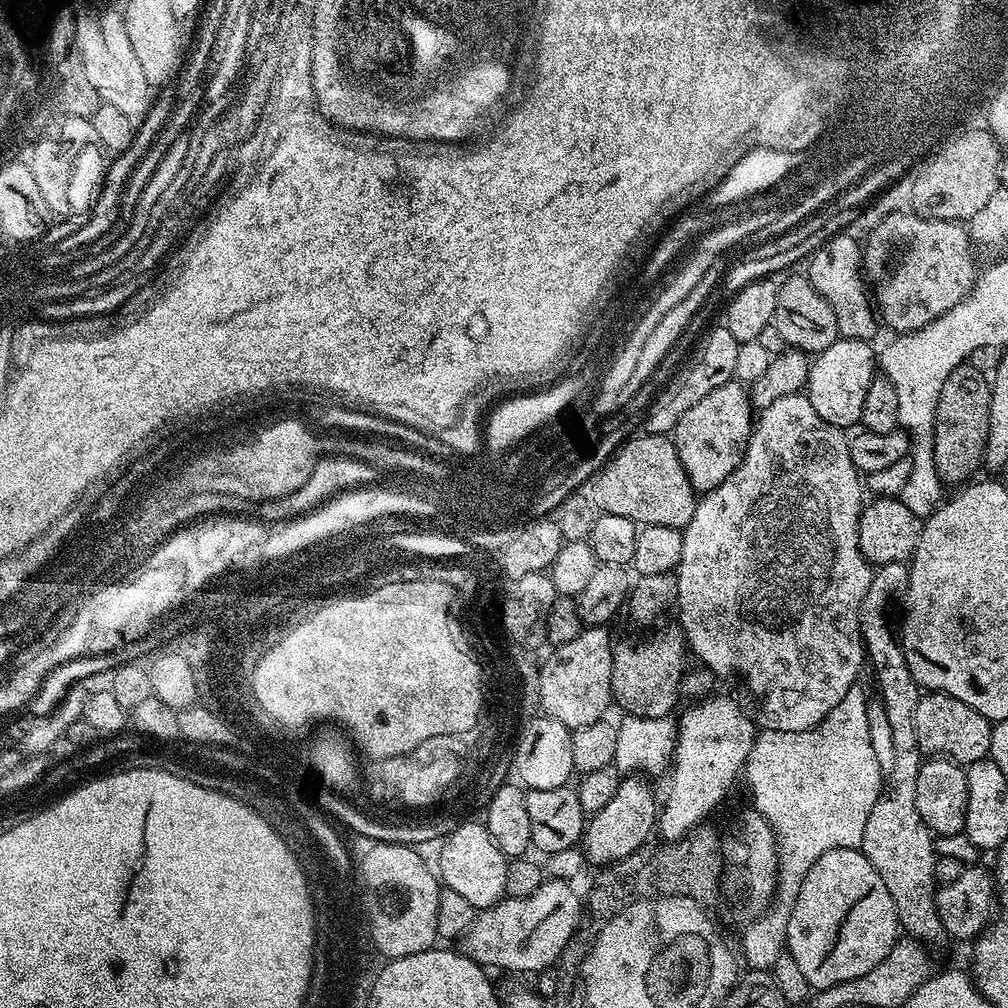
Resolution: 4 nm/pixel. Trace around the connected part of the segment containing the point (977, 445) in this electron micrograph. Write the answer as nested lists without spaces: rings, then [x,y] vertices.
[[[966,362],[958,365],[950,374],[950,378],[946,378],[946,386],[942,386],[942,394],[938,394],[936,403],[936,430],[933,442],[934,464],[945,485],[961,485],[969,478],[975,477],[975,472],[982,468],[986,434],[990,432],[988,415],[991,393],[989,377]]]

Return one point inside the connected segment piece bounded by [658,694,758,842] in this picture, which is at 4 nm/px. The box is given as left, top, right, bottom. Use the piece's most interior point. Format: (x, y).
(713, 742)

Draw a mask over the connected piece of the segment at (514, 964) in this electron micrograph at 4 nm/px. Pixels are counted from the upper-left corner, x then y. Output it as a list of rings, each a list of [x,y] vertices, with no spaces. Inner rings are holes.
[[[548,878],[526,898],[508,896],[479,911],[471,930],[461,939],[461,952],[481,967],[502,968],[512,974],[551,969],[578,932],[584,916],[583,899],[572,887],[569,881]]]

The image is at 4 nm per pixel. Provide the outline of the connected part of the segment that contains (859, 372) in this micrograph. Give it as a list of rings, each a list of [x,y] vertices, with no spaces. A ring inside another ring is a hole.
[[[835,340],[826,350],[815,353],[808,370],[806,395],[810,406],[818,410],[818,418],[841,430],[855,429],[860,424],[862,401],[870,390],[872,377],[877,375],[878,360],[872,356],[873,345],[866,340]]]

